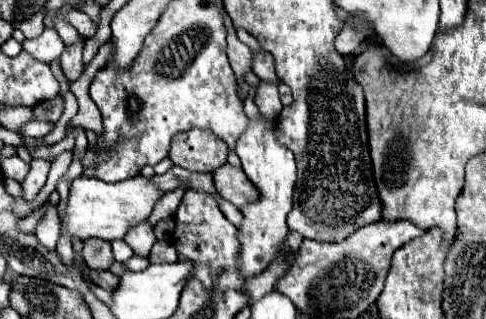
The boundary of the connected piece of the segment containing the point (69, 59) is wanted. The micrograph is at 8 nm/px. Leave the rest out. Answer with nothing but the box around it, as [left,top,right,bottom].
[59,45,83,83]

